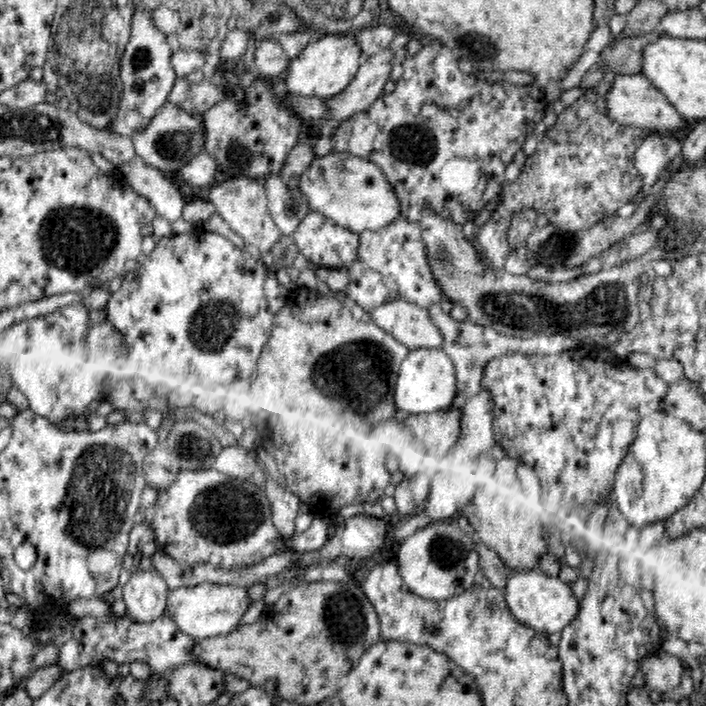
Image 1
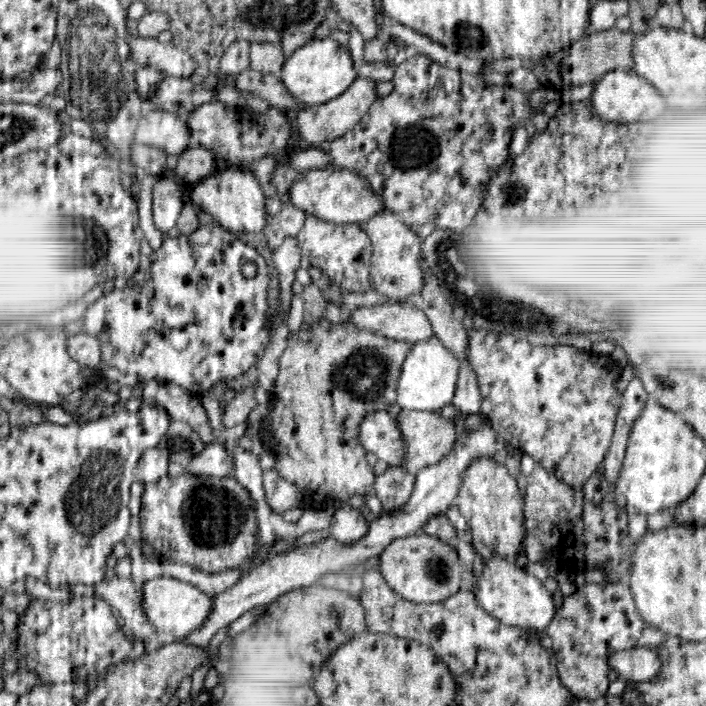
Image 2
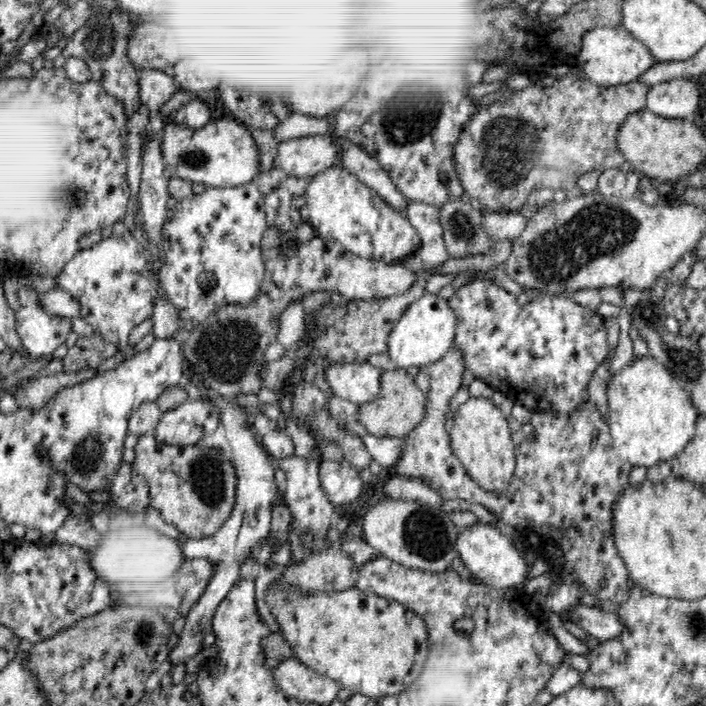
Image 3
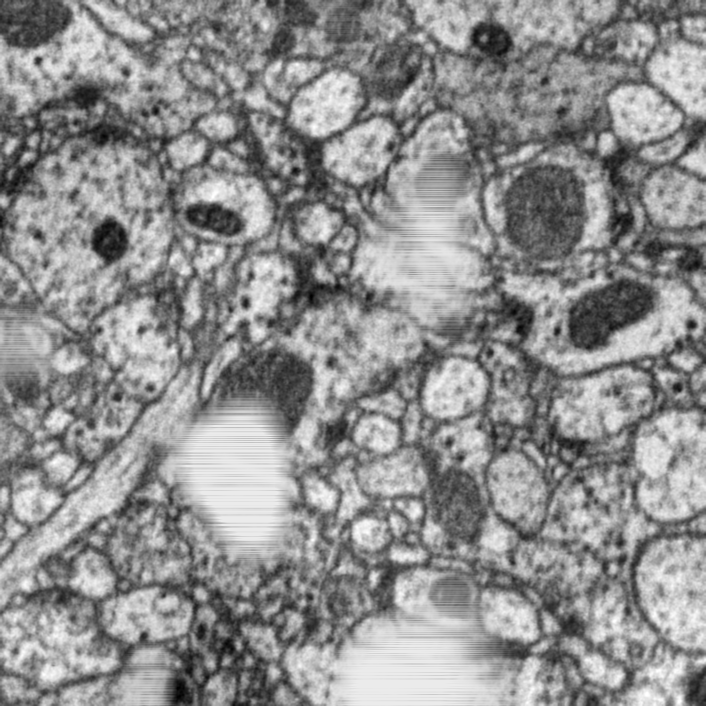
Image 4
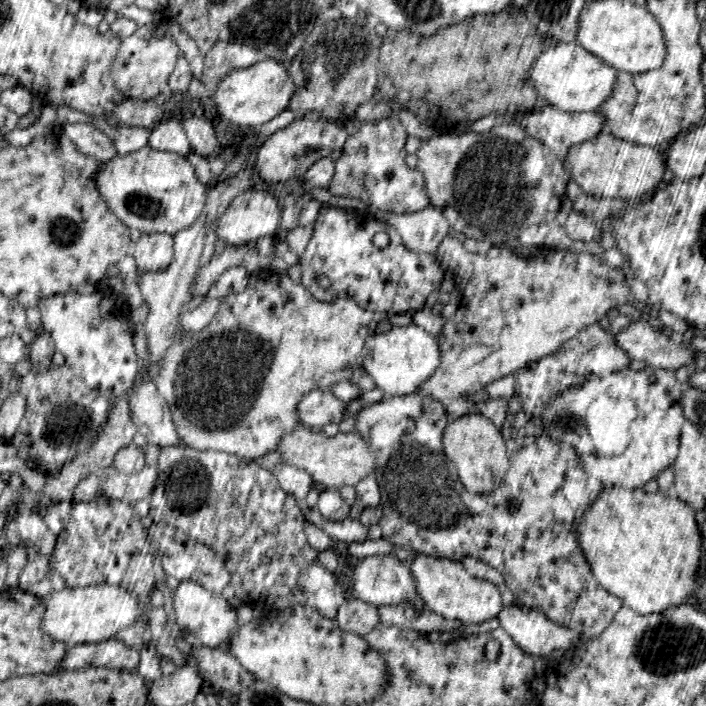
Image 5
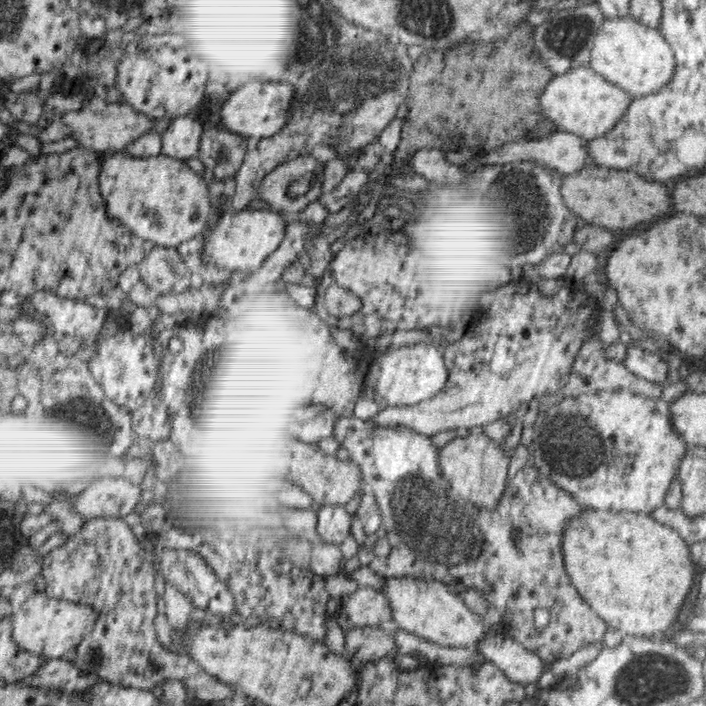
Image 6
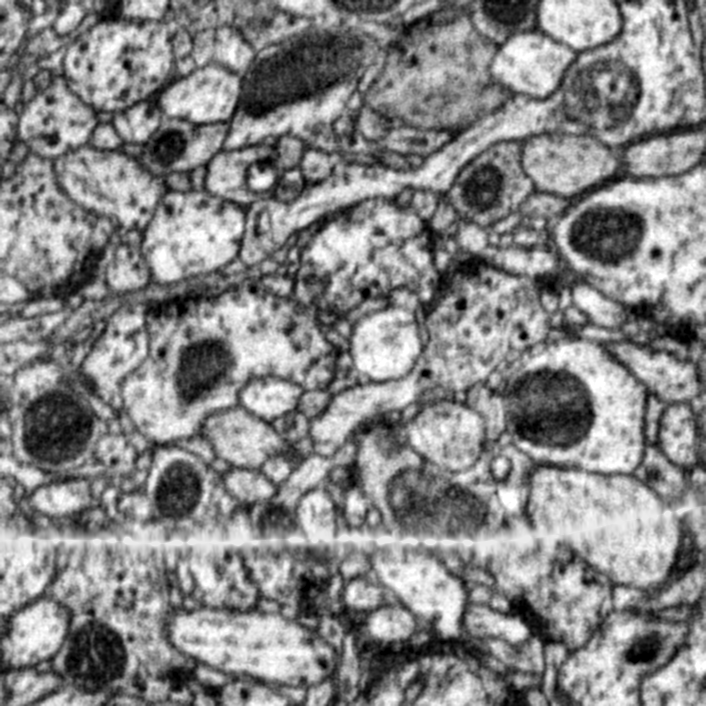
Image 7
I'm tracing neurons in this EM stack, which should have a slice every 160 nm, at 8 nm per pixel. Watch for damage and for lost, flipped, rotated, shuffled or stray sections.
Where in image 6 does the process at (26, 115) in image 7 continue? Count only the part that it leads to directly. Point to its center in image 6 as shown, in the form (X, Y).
(102, 127)

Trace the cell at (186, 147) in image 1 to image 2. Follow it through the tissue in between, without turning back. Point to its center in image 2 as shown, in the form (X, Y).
(162, 130)

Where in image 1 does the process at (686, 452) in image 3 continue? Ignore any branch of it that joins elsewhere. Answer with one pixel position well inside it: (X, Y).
(701, 510)

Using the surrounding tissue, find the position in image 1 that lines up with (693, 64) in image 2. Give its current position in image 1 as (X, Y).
(685, 61)

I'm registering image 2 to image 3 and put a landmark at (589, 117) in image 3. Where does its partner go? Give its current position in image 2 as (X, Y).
(583, 152)

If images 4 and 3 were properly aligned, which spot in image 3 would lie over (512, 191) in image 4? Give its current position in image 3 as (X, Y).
(470, 129)

